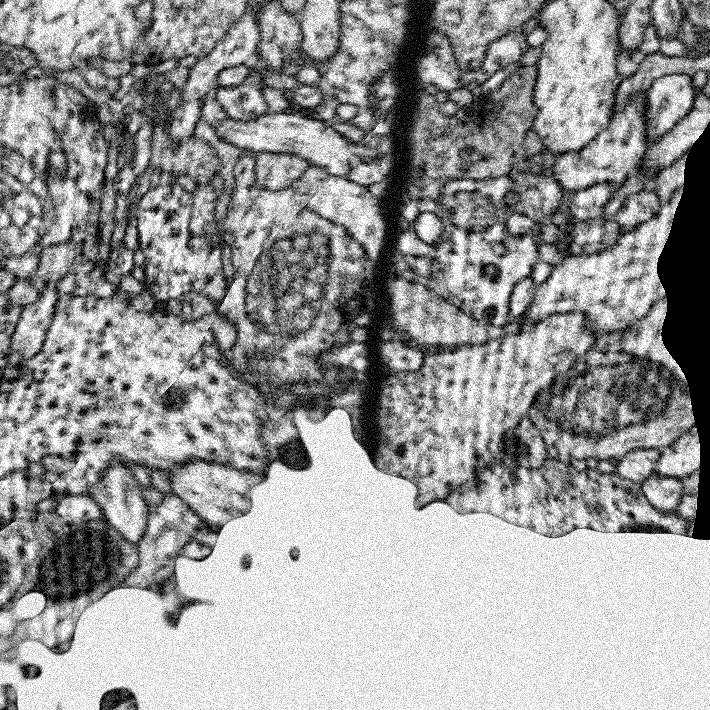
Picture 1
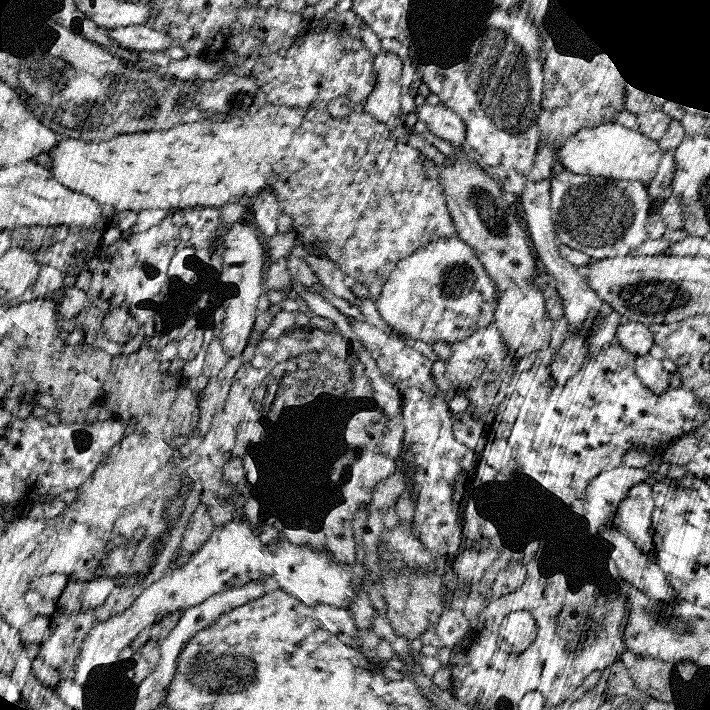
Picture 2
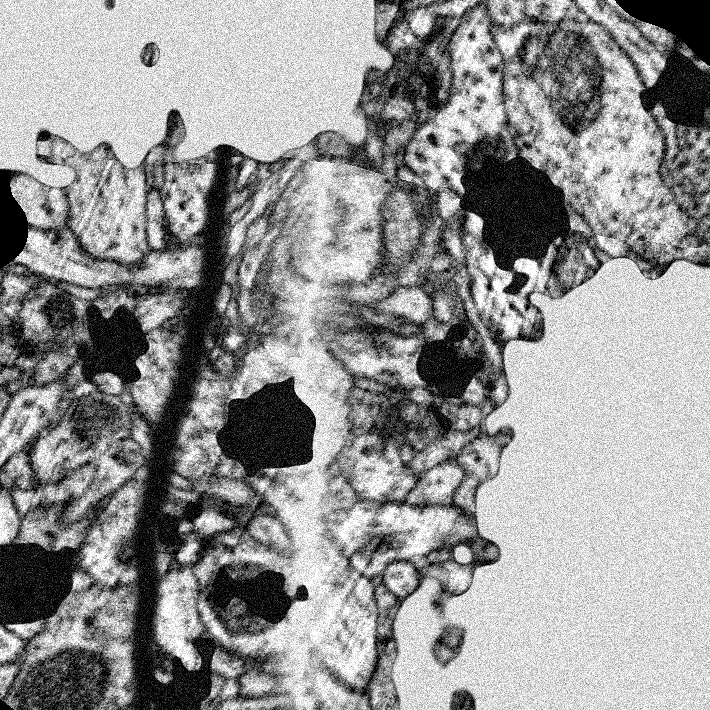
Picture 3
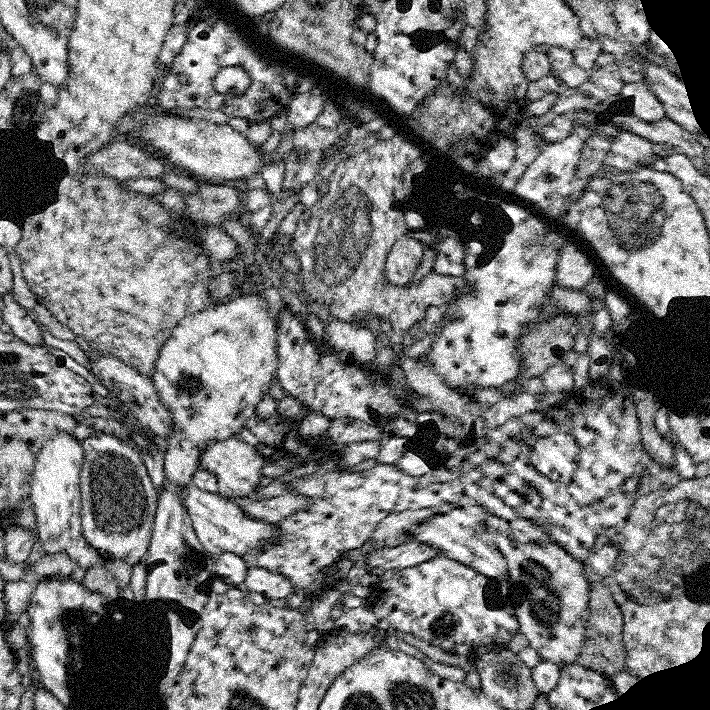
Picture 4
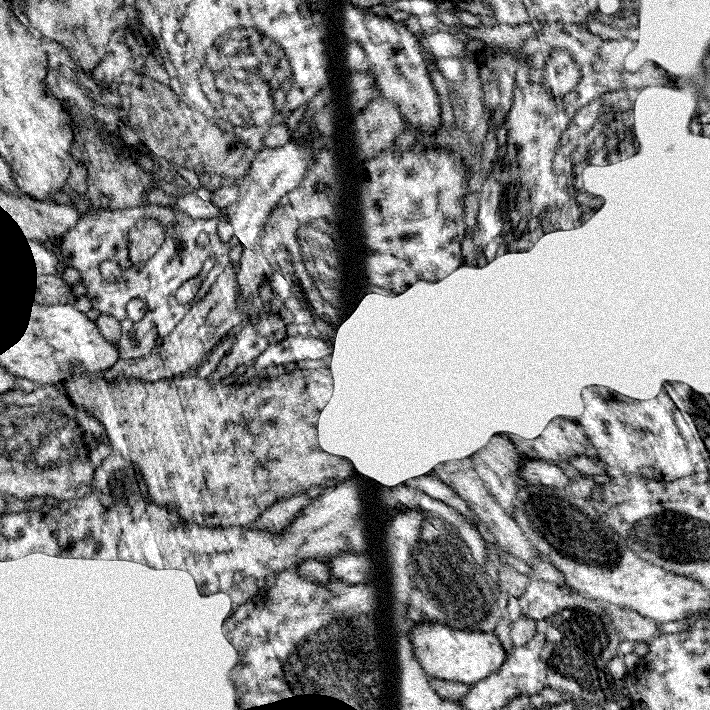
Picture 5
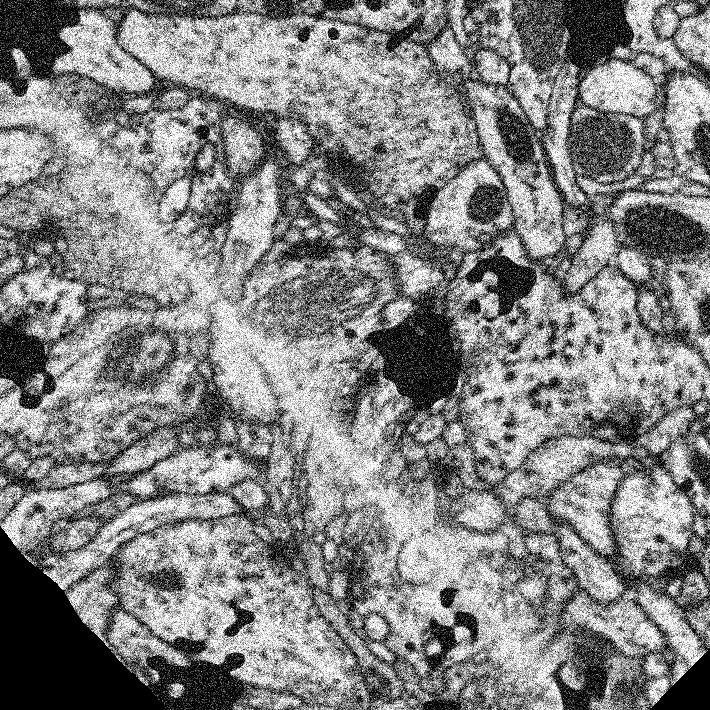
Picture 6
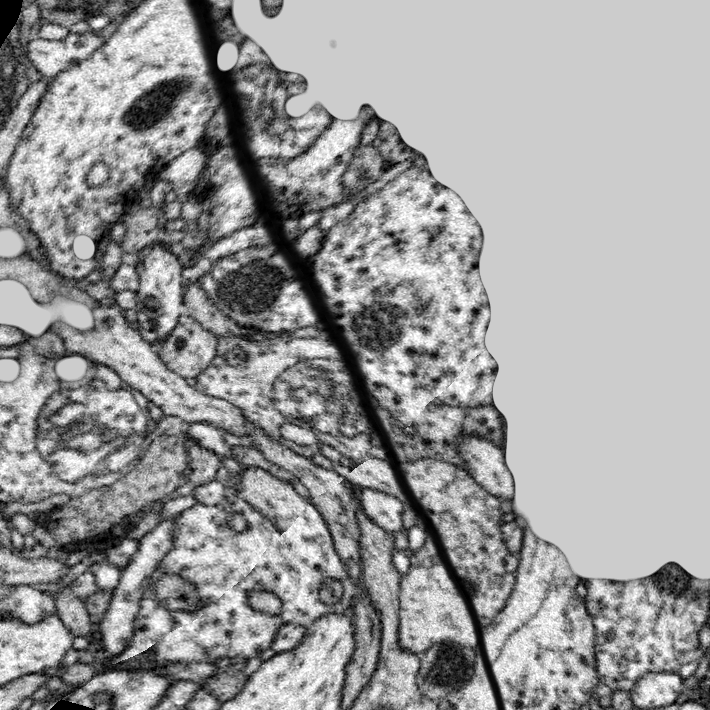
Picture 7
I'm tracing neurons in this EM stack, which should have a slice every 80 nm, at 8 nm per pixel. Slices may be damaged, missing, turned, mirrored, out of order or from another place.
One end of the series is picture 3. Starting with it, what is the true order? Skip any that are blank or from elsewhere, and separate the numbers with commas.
3, 4, 2, 6, 1, 5, 7

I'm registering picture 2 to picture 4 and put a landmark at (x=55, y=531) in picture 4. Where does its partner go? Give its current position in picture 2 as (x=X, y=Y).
(x=644, y=157)

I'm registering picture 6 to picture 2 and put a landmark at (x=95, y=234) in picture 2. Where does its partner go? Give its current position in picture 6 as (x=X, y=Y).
(x=132, y=95)

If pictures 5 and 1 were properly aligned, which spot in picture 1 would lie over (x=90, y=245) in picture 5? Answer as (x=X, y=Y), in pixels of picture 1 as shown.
(x=536, y=196)

